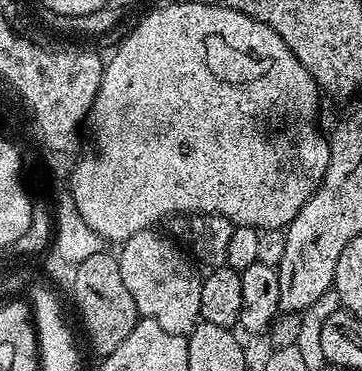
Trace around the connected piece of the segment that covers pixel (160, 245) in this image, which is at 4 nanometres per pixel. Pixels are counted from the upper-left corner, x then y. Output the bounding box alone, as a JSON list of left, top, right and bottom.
[116,228,203,336]

